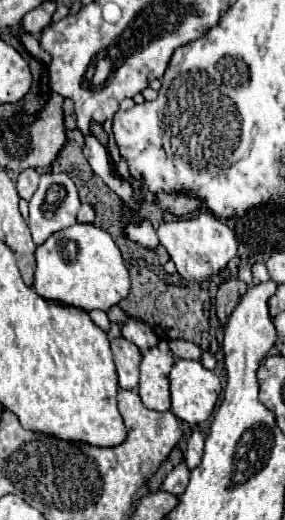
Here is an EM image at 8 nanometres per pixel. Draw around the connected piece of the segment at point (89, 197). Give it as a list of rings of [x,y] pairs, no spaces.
[[[74,129],[74,131],[68,131],[66,137],[68,137],[68,139],[66,139],[66,145],[62,147],[62,151],[58,153],[58,157],[56,157],[54,163],[52,163],[52,171],[62,171],[62,173],[66,171],[66,173],[74,179],[74,183],[76,183],[76,187],[78,187],[78,193],[80,193],[80,201],[82,201],[82,203],[90,203],[90,205],[94,207],[94,211],[96,211],[94,225],[100,225],[104,231],[108,231],[108,233],[112,235],[112,239],[116,241],[118,249],[122,251],[122,257],[124,257],[126,261],[144,259],[146,263],[158,265],[158,263],[160,263],[160,257],[158,257],[158,255],[148,253],[142,245],[138,245],[138,243],[134,243],[134,241],[128,241],[128,237],[124,237],[124,225],[120,223],[120,221],[122,221],[122,201],[120,201],[118,195],[114,195],[114,193],[110,191],[110,187],[108,187],[108,185],[92,171],[92,167],[88,165],[84,153],[82,153],[82,145],[84,145],[82,133]]]

